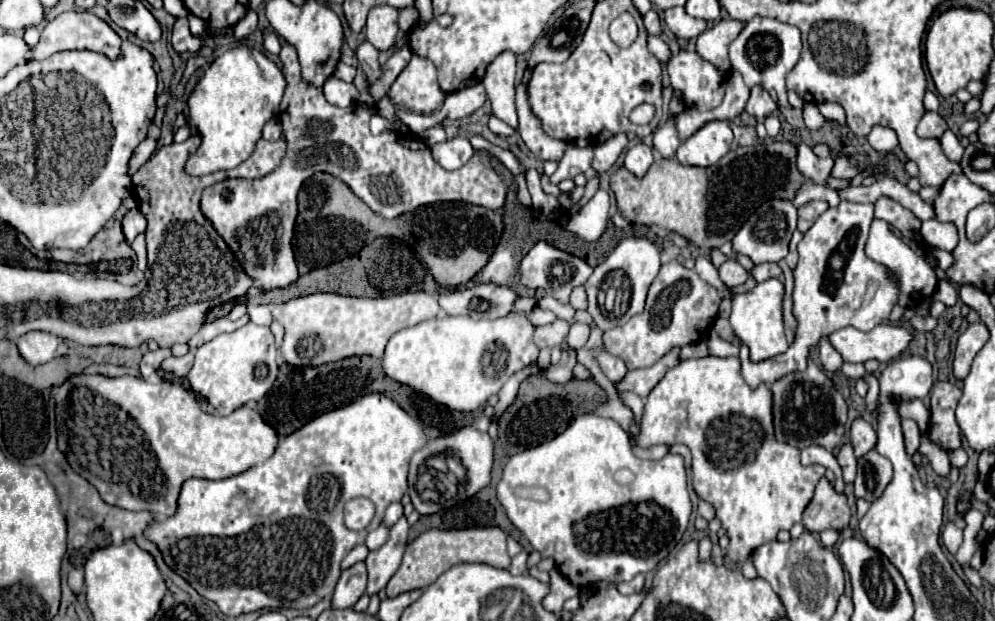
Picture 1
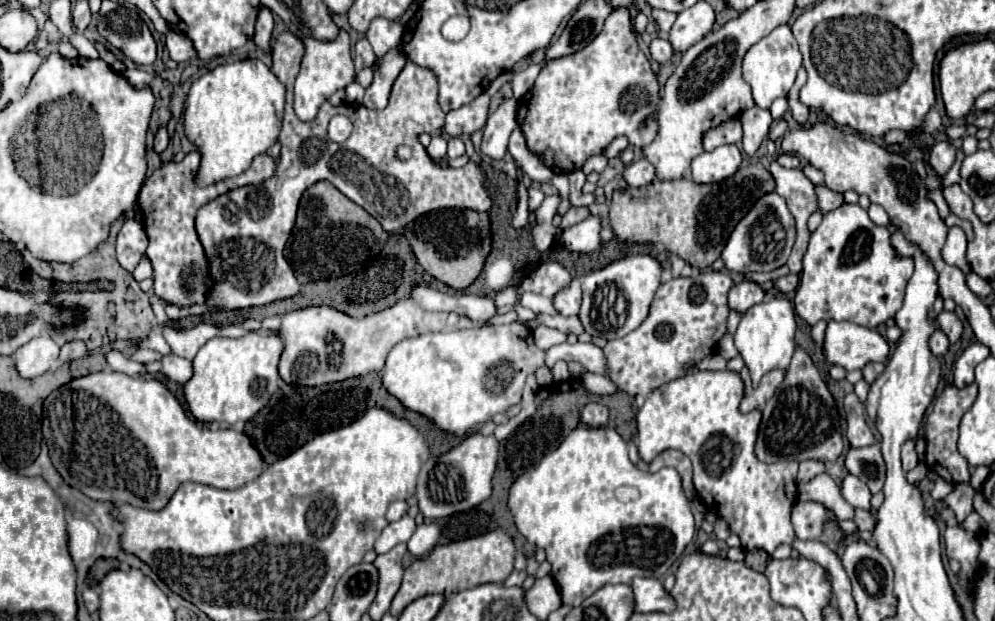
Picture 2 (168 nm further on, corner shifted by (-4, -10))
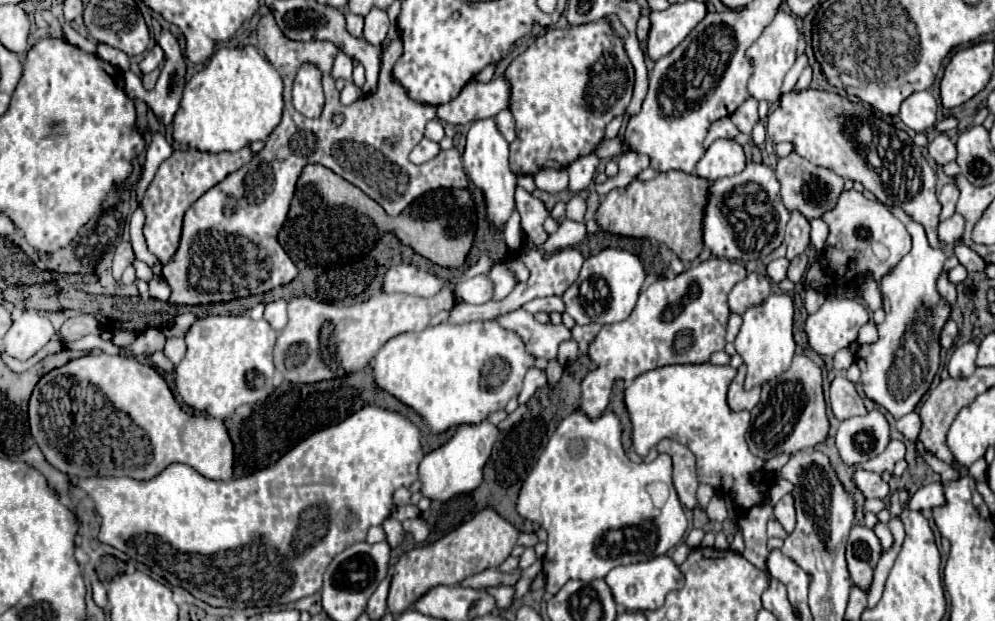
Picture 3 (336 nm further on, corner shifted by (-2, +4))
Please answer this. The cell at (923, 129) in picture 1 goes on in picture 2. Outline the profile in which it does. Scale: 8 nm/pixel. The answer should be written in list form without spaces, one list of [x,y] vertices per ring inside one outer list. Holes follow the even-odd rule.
[[[942,140],[930,148],[930,160],[928,162],[936,170],[936,174],[944,176],[948,172],[948,168],[952,166],[954,156],[956,156],[956,148],[948,140]]]

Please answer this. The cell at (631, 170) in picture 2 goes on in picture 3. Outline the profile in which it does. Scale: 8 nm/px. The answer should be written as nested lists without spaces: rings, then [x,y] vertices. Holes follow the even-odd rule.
[[[624,152],[618,158],[618,174],[602,184],[596,184],[595,189],[599,196],[606,196],[610,190],[614,188],[626,188],[632,180],[636,180],[636,176],[650,166],[650,158],[644,154],[636,154],[636,152]]]

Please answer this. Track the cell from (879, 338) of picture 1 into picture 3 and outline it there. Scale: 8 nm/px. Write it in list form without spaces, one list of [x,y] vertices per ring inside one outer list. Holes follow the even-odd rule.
[[[826,298],[826,302],[814,314],[808,314],[808,318],[804,322],[804,332],[808,338],[808,346],[814,352],[818,352],[820,356],[834,356],[840,348],[848,348],[850,342],[856,340],[860,326],[866,322],[868,322],[868,312],[858,300]]]

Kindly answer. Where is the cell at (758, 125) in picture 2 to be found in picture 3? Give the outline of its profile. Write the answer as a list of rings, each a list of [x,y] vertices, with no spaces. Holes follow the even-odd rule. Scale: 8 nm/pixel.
[[[748,98],[732,116],[732,122],[738,126],[742,134],[750,134],[754,124],[758,122],[758,100]]]

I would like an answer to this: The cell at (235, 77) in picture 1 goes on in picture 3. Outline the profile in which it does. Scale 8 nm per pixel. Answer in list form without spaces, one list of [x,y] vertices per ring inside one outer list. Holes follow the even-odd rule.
[[[254,46],[220,48],[210,58],[210,62],[200,72],[196,72],[186,84],[180,110],[176,112],[172,122],[172,138],[180,144],[186,144],[202,152],[212,152],[212,154],[224,150],[236,152],[248,146],[250,142],[266,140],[274,130],[274,126],[280,122],[283,108],[283,80],[276,72],[276,68]]]

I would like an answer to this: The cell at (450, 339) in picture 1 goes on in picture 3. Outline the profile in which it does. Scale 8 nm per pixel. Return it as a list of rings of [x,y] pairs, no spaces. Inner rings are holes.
[[[494,320],[488,322],[468,322],[468,324],[448,324],[430,326],[420,334],[406,332],[388,340],[374,358],[374,382],[378,388],[386,390],[406,406],[414,408],[434,434],[446,432],[460,424],[480,424],[488,414],[504,410],[508,400],[518,396],[526,372],[534,366],[534,358],[526,352],[524,342],[518,334],[504,330]]]

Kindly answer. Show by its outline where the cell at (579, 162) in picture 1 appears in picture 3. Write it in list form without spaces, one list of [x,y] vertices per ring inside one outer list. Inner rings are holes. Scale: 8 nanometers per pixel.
[[[522,186],[516,188],[516,210],[522,216],[522,230],[524,234],[534,242],[540,244],[548,238],[548,234],[544,232],[542,224],[548,218],[548,210],[544,208],[544,204],[534,198],[532,194],[528,194]]]

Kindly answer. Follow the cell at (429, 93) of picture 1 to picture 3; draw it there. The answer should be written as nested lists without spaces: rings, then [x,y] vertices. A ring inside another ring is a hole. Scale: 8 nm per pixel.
[[[266,14],[258,22],[258,50],[264,52],[268,62],[280,72],[284,78],[284,114],[280,124],[274,128],[274,132],[268,136],[264,148],[254,154],[254,158],[244,164],[240,170],[228,174],[220,184],[210,188],[206,194],[202,194],[186,212],[184,224],[182,224],[182,236],[178,244],[178,252],[174,254],[174,260],[170,264],[162,266],[162,278],[170,286],[172,294],[168,298],[170,304],[212,304],[212,302],[228,302],[234,298],[244,298],[252,294],[262,294],[268,292],[276,286],[288,284],[290,280],[296,278],[298,268],[290,260],[290,256],[284,252],[284,248],[278,242],[278,232],[288,216],[290,200],[294,196],[296,180],[306,164],[322,164],[342,176],[344,180],[352,182],[358,186],[362,192],[366,192],[372,200],[376,200],[390,216],[398,216],[412,200],[416,200],[420,194],[436,188],[466,188],[468,178],[462,170],[462,160],[458,152],[442,152],[440,158],[428,160],[428,164],[414,166],[408,160],[410,150],[422,140],[424,136],[424,126],[428,120],[436,118],[436,108],[428,104],[418,104],[410,100],[406,90],[398,86],[392,80],[392,68],[402,56],[402,40],[394,38],[384,44],[382,50],[382,74],[378,76],[378,88],[374,94],[368,94],[366,98],[356,100],[352,106],[342,106],[338,98],[338,90],[334,88],[334,78],[331,70],[334,63],[334,56],[338,54],[338,48],[331,42],[318,42],[311,40],[308,42],[294,42],[288,40],[280,28],[274,22],[272,14]],[[300,64],[315,64],[322,73],[322,84],[324,84],[324,94],[326,94],[326,106],[324,112],[318,120],[306,118],[298,114],[298,110],[292,106],[293,82],[300,68]],[[342,114],[344,120],[342,124],[334,124],[332,116]]]

